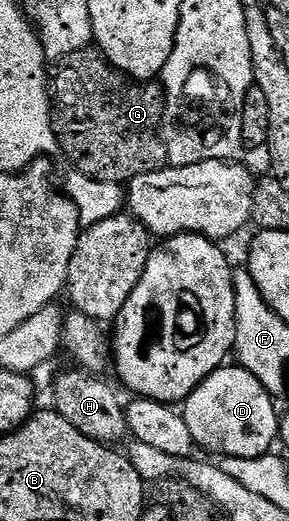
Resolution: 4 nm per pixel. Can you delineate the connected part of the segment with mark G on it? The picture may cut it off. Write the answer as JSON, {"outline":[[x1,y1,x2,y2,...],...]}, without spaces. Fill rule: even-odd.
{"outline":[[87,49,85,51,77,51,71,55,65,55,63,59,57,60,55,69,48,79,48,90,50,92,50,120,52,121,52,129,54,136,58,139,58,146,61,154,66,154,68,158,74,162,73,166,81,171,89,178,98,182,112,182,121,185,129,184,130,180,147,175,148,173,156,173,163,170,167,166,166,151,164,141,162,140,162,121,166,107,166,89,158,81,135,81,122,74,117,67,110,64,105,55,97,49]]}

